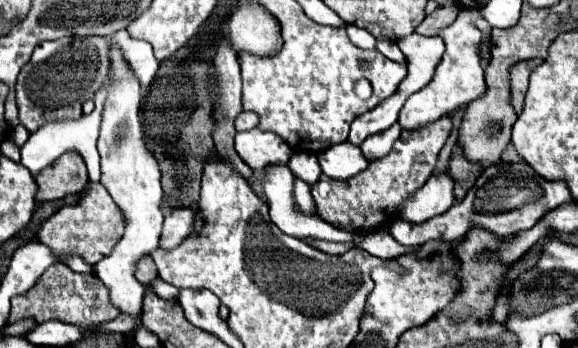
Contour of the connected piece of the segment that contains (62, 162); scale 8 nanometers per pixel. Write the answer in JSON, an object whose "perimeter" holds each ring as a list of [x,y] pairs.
{"perimeter":[[[64,154],[58,162],[54,162],[54,166],[48,166],[36,176],[36,184],[36,204],[78,194],[88,184],[86,164],[78,158],[78,154]]]}

